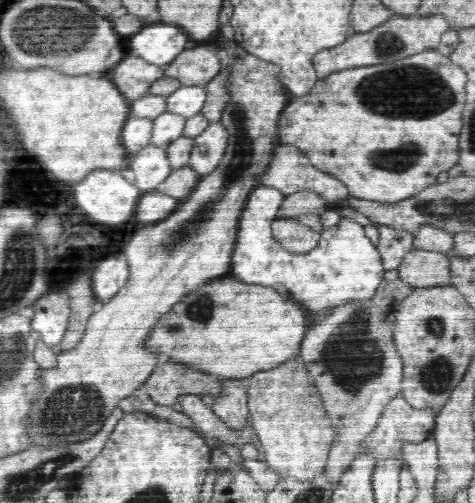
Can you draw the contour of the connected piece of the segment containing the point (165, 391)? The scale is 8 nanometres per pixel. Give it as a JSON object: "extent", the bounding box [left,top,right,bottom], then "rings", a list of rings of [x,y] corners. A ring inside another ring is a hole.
{"extent":[142,360,223,405],"rings":[[[162,360],[142,387],[157,404],[172,405],[181,395],[204,395],[211,392],[213,399],[223,391],[218,378],[181,361]]]}

